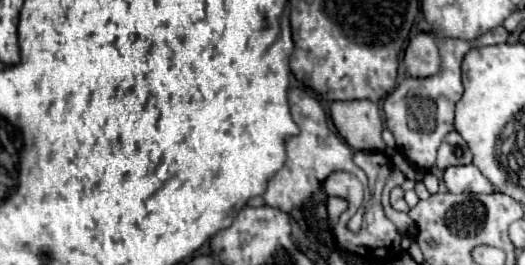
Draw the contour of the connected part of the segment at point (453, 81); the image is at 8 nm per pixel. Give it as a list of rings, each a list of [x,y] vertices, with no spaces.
[[[495,27],[493,31],[483,33],[475,41],[463,41],[463,39],[439,39],[439,53],[441,53],[441,69],[439,73],[425,77],[425,79],[405,79],[401,85],[397,85],[385,99],[383,111],[385,111],[385,123],[389,131],[395,135],[397,151],[405,155],[419,171],[431,171],[435,167],[435,155],[443,141],[443,137],[453,131],[453,109],[455,103],[463,95],[463,83],[461,83],[461,63],[467,51],[473,47],[485,47],[485,45],[497,45],[505,43],[509,37],[505,27]]]

